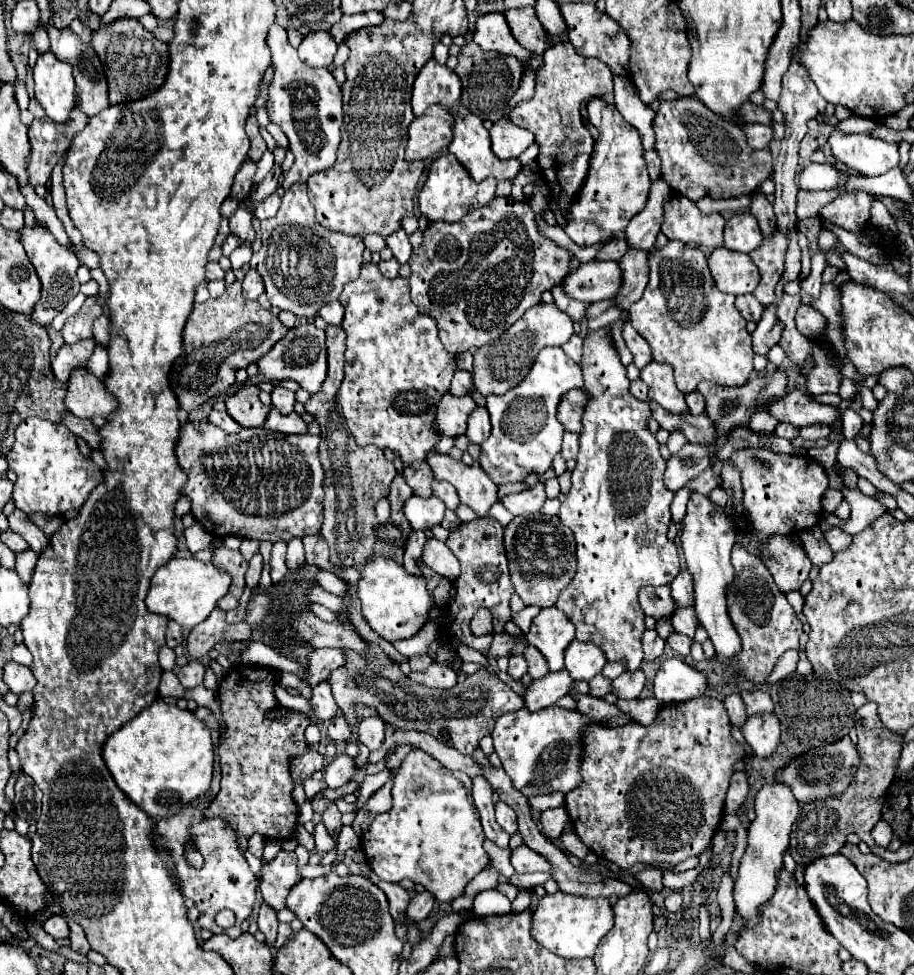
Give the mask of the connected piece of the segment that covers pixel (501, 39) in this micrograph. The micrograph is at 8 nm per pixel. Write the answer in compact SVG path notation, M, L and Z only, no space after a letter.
M487 13L487 15L481 15L477 19L477 25L475 25L473 41L481 49L493 49L493 51L499 51L503 55L513 55L513 57L521 59L523 73L527 69L533 71L533 73L537 73L541 69L541 65L543 65L543 55L529 53L527 49L523 49L515 41L515 37L511 35L511 29L509 29L503 13Z

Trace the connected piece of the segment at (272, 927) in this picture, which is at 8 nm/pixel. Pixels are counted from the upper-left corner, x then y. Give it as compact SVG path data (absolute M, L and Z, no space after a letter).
M261 905L259 909L259 919L257 919L257 925L259 925L259 931L265 933L267 937L267 945L273 945L273 939L277 937L277 913L275 909L269 909L269 905Z

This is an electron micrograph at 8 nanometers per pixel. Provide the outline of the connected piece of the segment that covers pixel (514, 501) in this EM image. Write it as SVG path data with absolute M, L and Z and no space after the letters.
M539 481L535 487L525 489L521 493L511 493L507 497L503 497L503 505L507 511L511 511L513 515L525 515L525 513L535 513L543 507L545 503L545 485Z

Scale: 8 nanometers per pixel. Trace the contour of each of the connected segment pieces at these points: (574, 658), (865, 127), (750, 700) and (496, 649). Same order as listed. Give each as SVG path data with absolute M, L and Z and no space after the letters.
M573 641L565 649L565 669L569 671L573 681L589 681L597 673L601 673L605 663L605 655L593 643Z
M851 115L849 119L841 121L837 129L845 131L845 133L851 133L853 131L853 133L867 133L869 135L873 129L877 129L877 123L873 119L861 117L861 115Z
M743 691L741 697L743 697L743 703L745 703L747 717L773 711L773 701L771 701L769 693L765 693L765 691Z
M509 633L497 635L497 637L493 639L493 643L491 643L489 657L499 659L499 657L503 657L503 655L509 655L509 651L515 647L515 643L517 643L517 639L515 639L513 635L509 635Z

